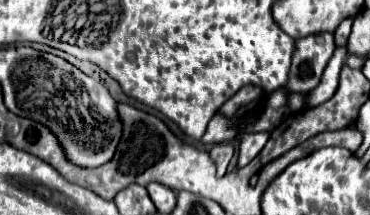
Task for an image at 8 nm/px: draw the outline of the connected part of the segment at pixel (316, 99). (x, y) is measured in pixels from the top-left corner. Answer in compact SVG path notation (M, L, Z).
M338 47L330 59L330 63L326 65L324 69L324 75L322 75L322 81L318 83L316 89L310 91L308 99L304 99L304 105L306 107L316 107L324 101L328 101L336 89L338 89L338 73L340 73L340 67L342 67L342 61L346 57L346 47Z

